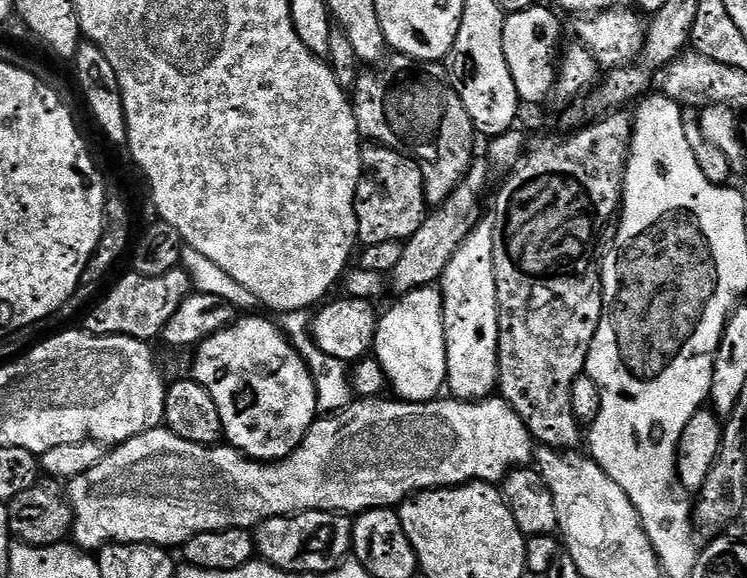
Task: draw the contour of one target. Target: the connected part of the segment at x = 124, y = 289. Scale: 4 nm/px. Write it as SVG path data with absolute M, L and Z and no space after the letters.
M183 267L158 274L158 278L143 276L131 270L93 306L82 324L83 331L95 336L129 336L152 342L159 337L180 303L193 291L190 278Z

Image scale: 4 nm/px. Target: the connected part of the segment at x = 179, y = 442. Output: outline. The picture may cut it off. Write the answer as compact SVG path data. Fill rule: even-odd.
M493 394L482 400L457 400L455 398L437 398L424 404L405 403L401 399L360 398L347 404L340 412L321 415L312 421L304 440L285 460L251 460L244 453L231 446L209 446L198 442L187 441L171 432L166 426L152 428L149 432L130 438L125 444L117 444L90 470L73 480L67 481L66 495L68 505L72 507L72 528L70 540L81 550L99 550L106 544L157 544L159 548L175 549L183 546L194 534L206 534L231 528L255 529L257 524L275 516L294 516L297 512L339 512L341 514L359 514L369 512L371 508L396 508L410 496L418 492L426 492L429 488L446 488L458 484L470 484L473 480L500 482L514 468L528 466L534 460L534 441L532 433L518 418L516 411L499 395Z

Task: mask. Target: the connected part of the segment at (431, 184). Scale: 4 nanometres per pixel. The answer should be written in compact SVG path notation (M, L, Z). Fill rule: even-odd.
M389 55L379 66L357 75L350 99L361 137L369 136L369 141L410 157L422 170L424 199L429 205L443 203L468 174L474 155L468 140L474 129L462 98L448 81L443 63Z

